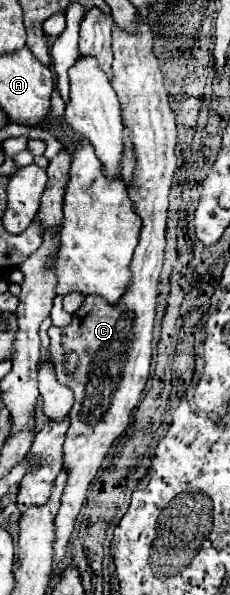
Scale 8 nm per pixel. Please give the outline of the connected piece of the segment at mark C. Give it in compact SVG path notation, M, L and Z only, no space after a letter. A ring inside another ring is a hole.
M141 18L139 20L139 30L137 34L127 34L123 30L119 30L117 25L113 23L112 28L112 51L113 51L113 88L119 96L121 102L121 112L123 112L123 122L131 134L131 142L133 142L133 154L135 154L135 170L133 170L133 182L127 186L129 198L133 202L133 210L135 214L141 218L143 228L141 228L141 238L139 244L135 248L133 254L133 262L131 262L131 272L133 272L133 282L127 290L127 296L121 298L121 302L115 302L115 306L107 306L107 302L103 302L103 298L91 298L87 296L85 302L81 304L81 308L73 314L73 324L65 326L65 328L57 328L51 326L49 328L49 338L51 338L51 358L53 358L53 366L55 366L55 376L59 384L65 384L73 390L75 394L75 404L69 412L69 430L65 436L65 444L63 444L63 466L67 472L67 484L63 488L63 496L61 496L61 506L59 512L55 516L55 542L53 542L53 572L51 578L57 576L57 568L59 562L65 556L67 550L67 542L71 538L77 514L83 506L87 488L91 484L91 480L95 478L95 474L101 468L103 458L107 456L109 448L113 446L113 442L127 430L129 420L131 420L131 412L137 408L141 392L149 380L149 364L151 364L151 332L153 332L153 320L155 320L155 298L157 298L157 278L161 272L161 264L163 264L163 250L165 250L165 218L167 218L167 196L169 196L169 188L173 182L173 174L175 174L175 146L177 146L177 128L175 128L175 116L169 108L169 100L167 100L167 90L163 86L163 74L159 68L159 62L153 54L153 36L151 30L147 26L147 22ZM67 350L75 350L79 354L79 366L75 370L73 378L67 378L63 374L63 362L65 362L65 354Z

